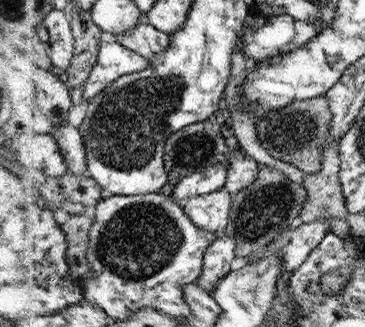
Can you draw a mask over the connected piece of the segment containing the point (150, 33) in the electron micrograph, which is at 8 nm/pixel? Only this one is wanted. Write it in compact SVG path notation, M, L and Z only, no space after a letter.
M146 19L140 21L140 24L133 32L115 34L112 38L127 46L127 48L131 48L145 56L150 62L157 55L169 49L174 41L173 35L159 30L156 26L147 22Z

